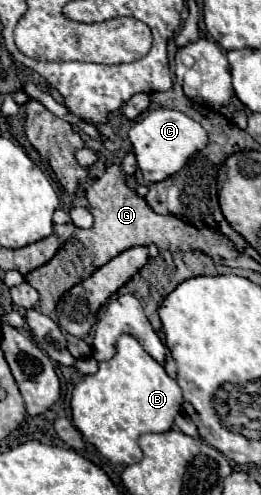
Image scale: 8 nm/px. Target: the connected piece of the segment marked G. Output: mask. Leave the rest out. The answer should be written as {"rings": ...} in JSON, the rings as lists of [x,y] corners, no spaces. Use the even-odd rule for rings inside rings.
{"rings":[[[109,165],[105,173],[87,187],[85,197],[89,201],[89,209],[93,213],[93,227],[91,229],[77,229],[73,233],[73,239],[69,239],[51,259],[47,265],[31,271],[25,275],[24,280],[31,283],[39,295],[39,311],[47,317],[55,319],[55,305],[59,297],[71,289],[73,285],[87,279],[95,269],[123,253],[125,249],[137,247],[137,245],[157,245],[159,249],[169,251],[187,251],[187,249],[201,249],[207,255],[223,257],[223,259],[235,259],[239,257],[237,247],[229,237],[223,233],[211,229],[211,227],[195,227],[189,225],[175,215],[159,215],[147,207],[145,197],[139,197],[129,185],[119,165]],[[75,241],[75,243],[73,243]]]}

